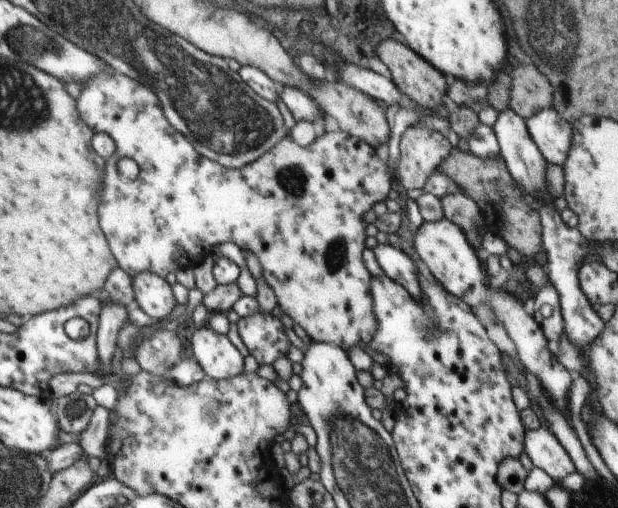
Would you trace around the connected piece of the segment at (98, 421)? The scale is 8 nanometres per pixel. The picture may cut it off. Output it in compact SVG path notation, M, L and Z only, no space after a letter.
M97 405L90 424L86 427L86 430L79 434L77 443L83 448L86 456L95 456L100 460L104 460L107 457L104 444L109 431L109 414L110 410Z

